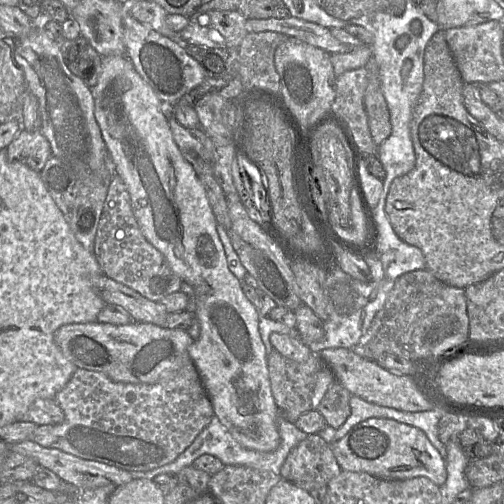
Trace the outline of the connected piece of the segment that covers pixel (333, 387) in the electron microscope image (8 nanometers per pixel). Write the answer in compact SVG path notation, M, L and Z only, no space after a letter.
M336 380L329 386L317 408L327 425L338 429L345 423L351 413L351 396L352 394Z

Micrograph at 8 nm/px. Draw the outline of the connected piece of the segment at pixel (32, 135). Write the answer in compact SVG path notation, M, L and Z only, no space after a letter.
M21 129L6 147L9 162L19 162L30 169L40 172L47 160L52 157L50 144L40 130Z

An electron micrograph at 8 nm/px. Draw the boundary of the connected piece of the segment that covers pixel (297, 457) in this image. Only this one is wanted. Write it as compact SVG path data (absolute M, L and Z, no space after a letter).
M311 434L289 453L281 467L280 476L284 480L311 491L314 487L327 485L341 471L342 469L332 451L331 444L327 443L319 434Z

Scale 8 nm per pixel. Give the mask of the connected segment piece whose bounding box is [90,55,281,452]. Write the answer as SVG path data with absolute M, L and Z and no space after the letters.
M127 55L102 56L101 74L96 85L90 88L94 98L94 114L100 127L102 138L105 142L112 162L114 163L115 174L118 174L122 178L129 191L133 214L142 234L148 240L148 242L150 242L163 254L172 271L176 273L183 280L183 282L190 285L193 289L192 301L195 305L194 317L200 325L200 335L189 346L188 353L196 369L198 370L202 384L212 403L214 414L243 447L261 452L275 451L281 442L277 424L278 418L280 417L280 410L275 402L271 390L267 364L267 351L259 333L258 310L244 294L241 288L240 280L228 268L224 247L216 229L218 223L209 203L205 188L199 180L193 166L183 157L173 138L170 126L168 124L166 106L162 100L159 99L152 87L145 82L140 74L136 71Z

